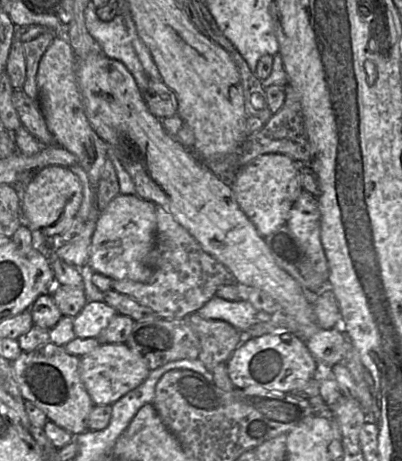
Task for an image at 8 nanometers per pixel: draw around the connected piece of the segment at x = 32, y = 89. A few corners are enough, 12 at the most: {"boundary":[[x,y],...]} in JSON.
{"boundary":[[44,33],[23,44],[23,91],[36,101],[40,61],[56,35]]}

